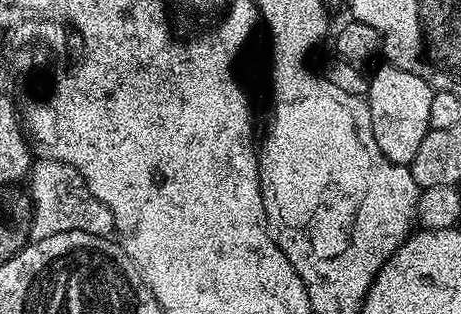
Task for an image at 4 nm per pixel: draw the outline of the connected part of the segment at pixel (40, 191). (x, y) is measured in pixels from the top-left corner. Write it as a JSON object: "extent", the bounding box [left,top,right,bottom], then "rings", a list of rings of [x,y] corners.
{"extent":[29,158,115,239],"rings":[[[40,158],[29,172],[31,196],[31,239],[53,237],[57,233],[84,231],[90,235],[110,236],[115,231],[113,213],[85,185],[73,165],[56,159]]]}

